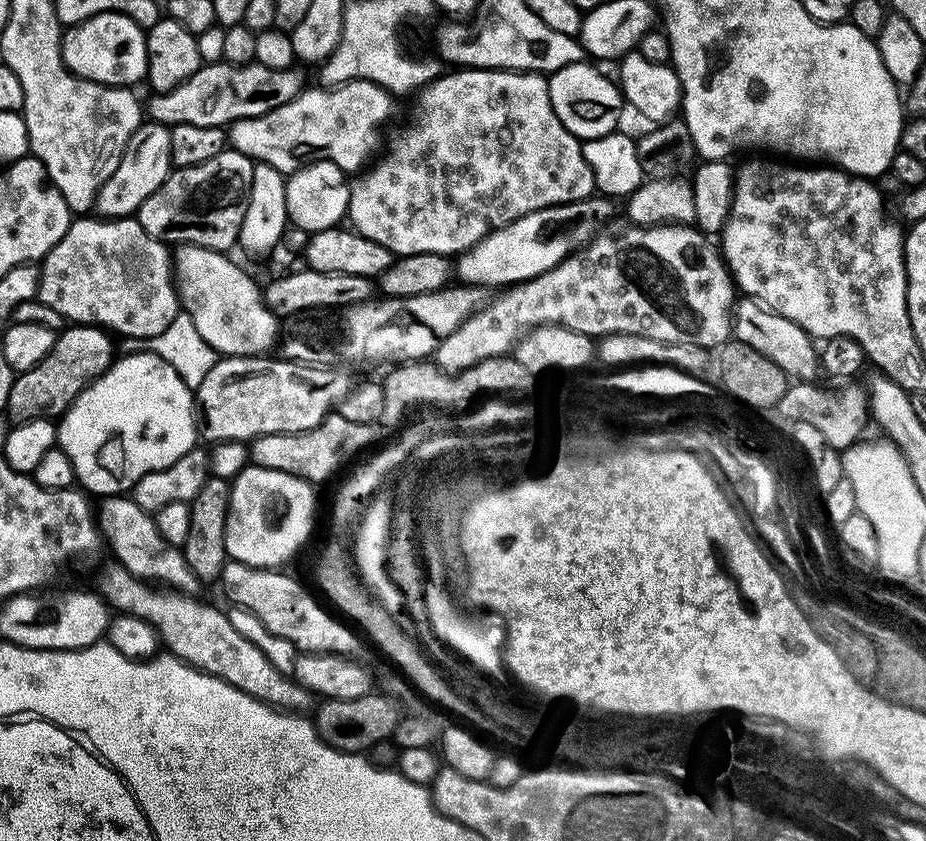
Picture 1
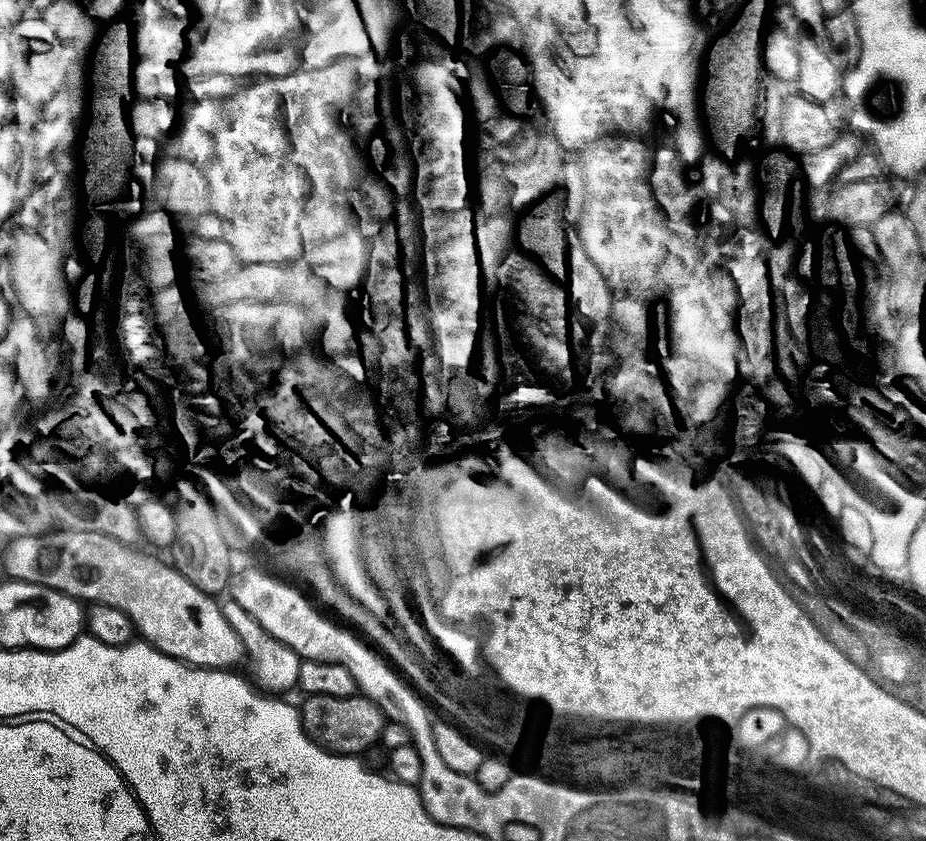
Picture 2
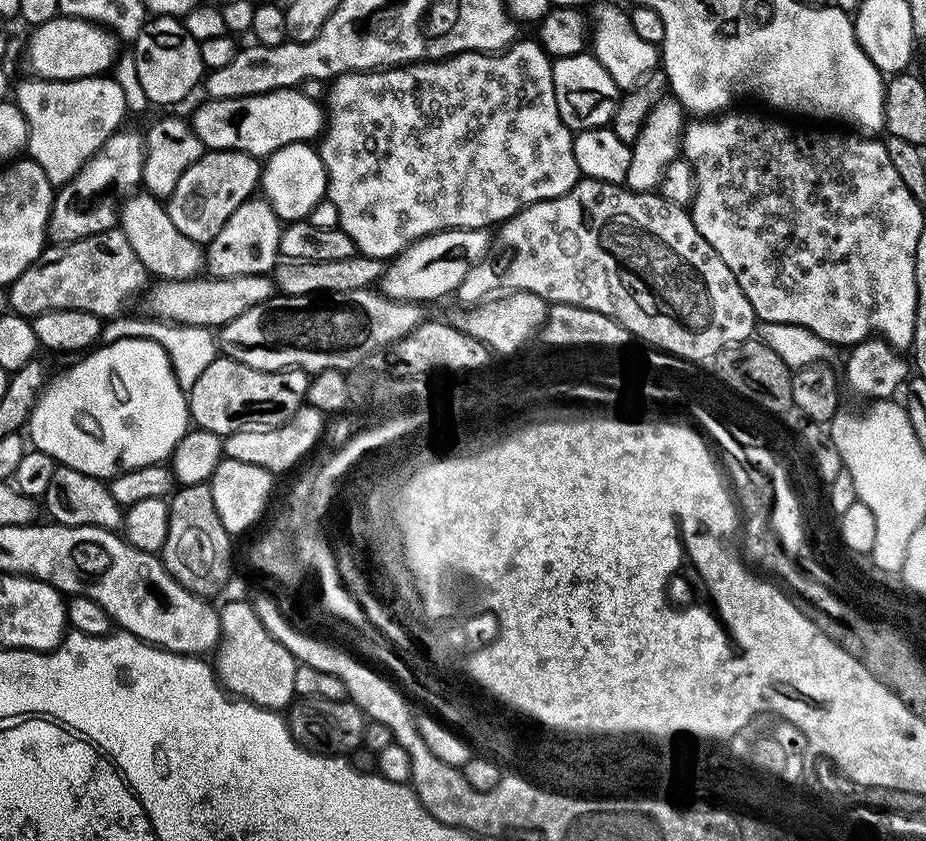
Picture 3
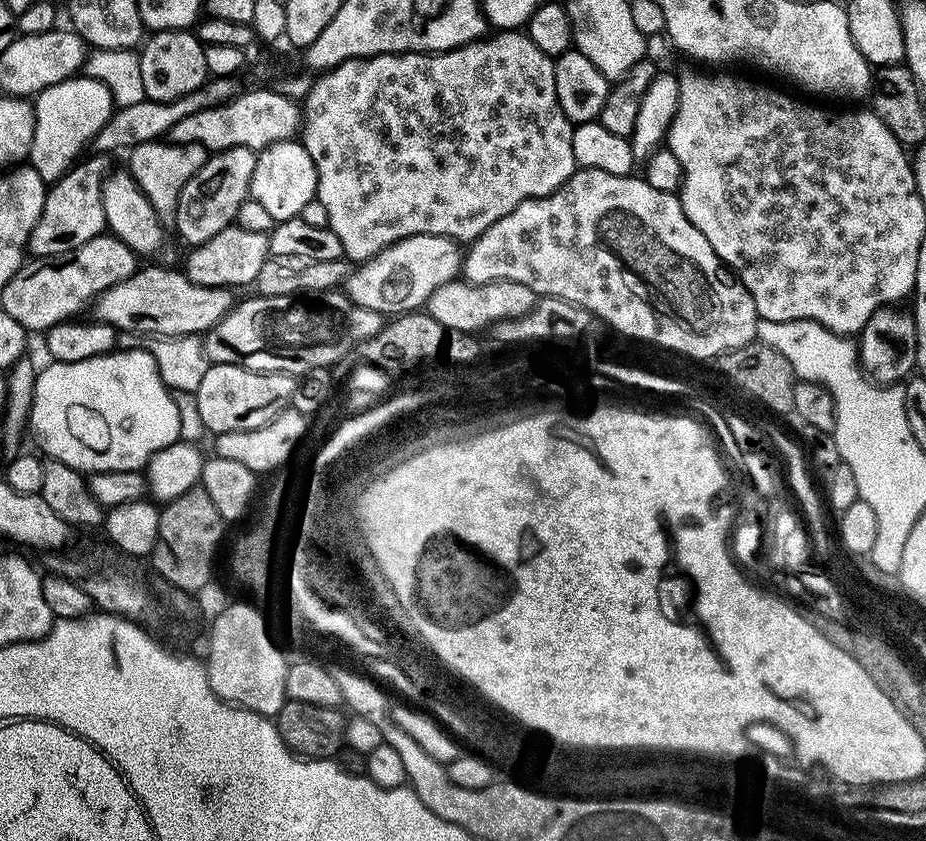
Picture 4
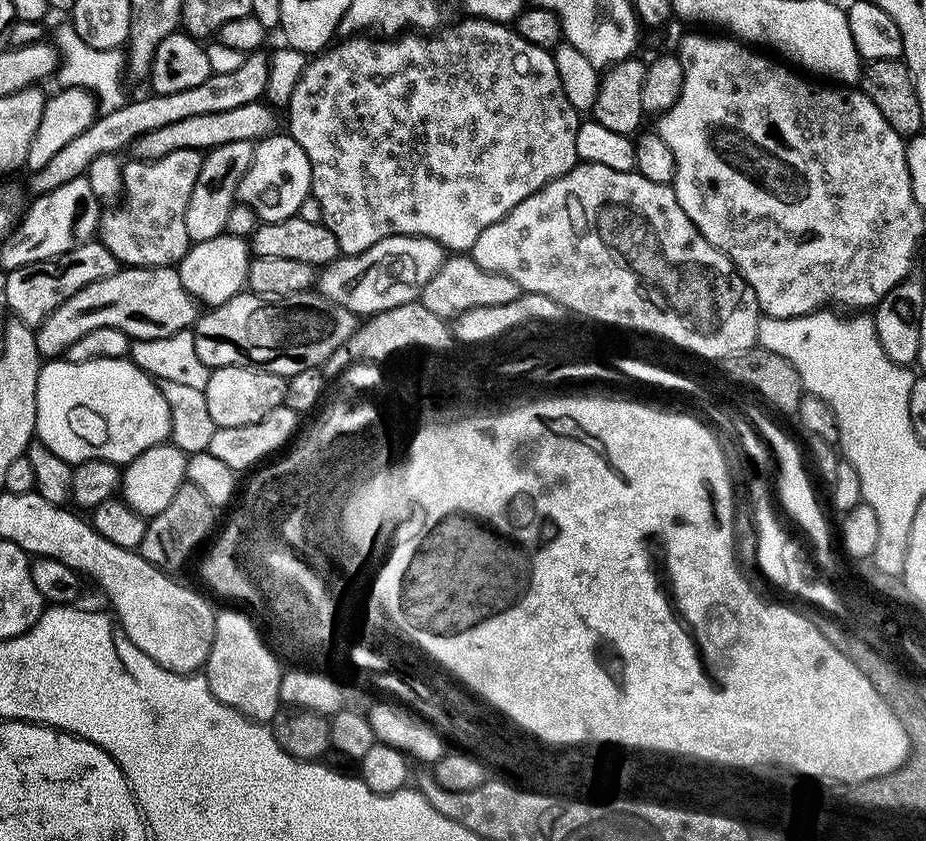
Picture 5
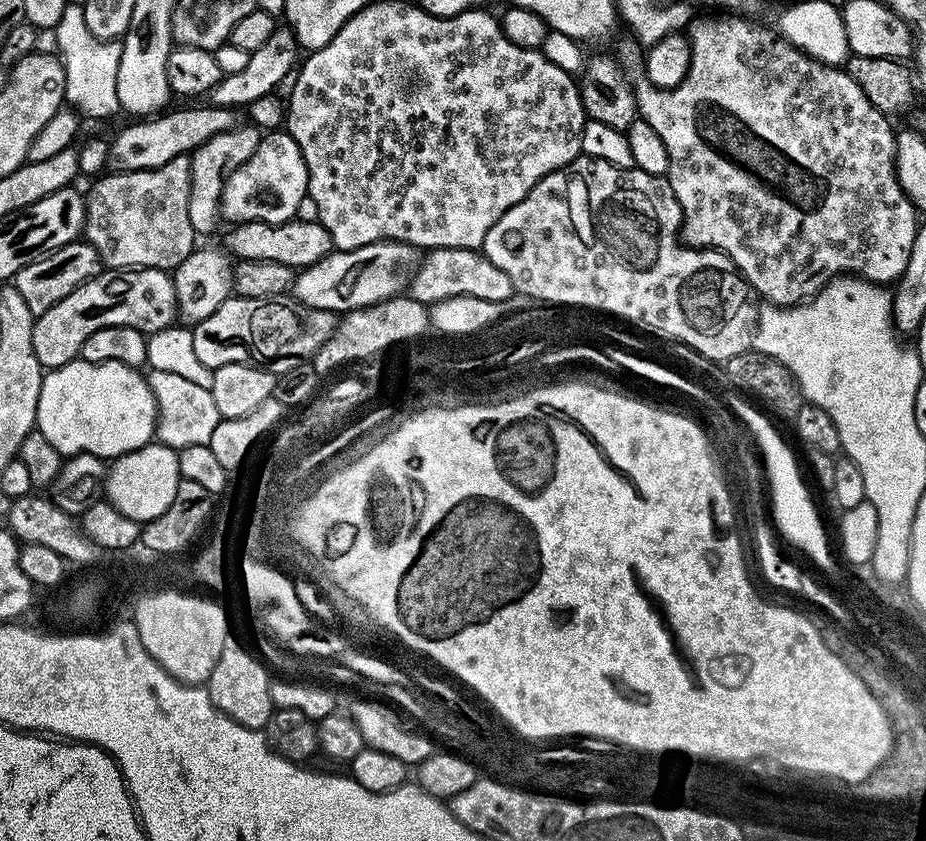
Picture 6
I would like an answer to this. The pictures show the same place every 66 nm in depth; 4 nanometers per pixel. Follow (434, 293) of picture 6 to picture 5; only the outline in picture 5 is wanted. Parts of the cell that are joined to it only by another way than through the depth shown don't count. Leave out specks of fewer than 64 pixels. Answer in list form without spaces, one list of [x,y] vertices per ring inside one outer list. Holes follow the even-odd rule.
[[[452,254],[445,259],[444,265],[426,282],[424,291],[418,300],[434,315],[443,318],[455,318],[460,313],[470,311],[476,307],[502,306],[504,303],[513,302],[521,296],[522,289],[510,278],[501,272],[482,270],[476,261],[468,254]]]

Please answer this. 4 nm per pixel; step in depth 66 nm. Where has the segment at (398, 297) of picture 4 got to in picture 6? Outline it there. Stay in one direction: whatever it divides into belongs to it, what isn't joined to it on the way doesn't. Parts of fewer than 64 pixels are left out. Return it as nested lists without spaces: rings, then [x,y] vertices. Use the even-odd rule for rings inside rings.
[[[380,240],[377,244],[367,244],[358,250],[342,252],[333,250],[326,258],[314,262],[308,268],[297,271],[290,289],[305,308],[321,308],[327,312],[343,314],[359,308],[368,308],[372,304],[380,304],[383,300],[401,295],[409,287],[410,277],[418,267],[418,252],[410,244],[402,244],[399,240]]]

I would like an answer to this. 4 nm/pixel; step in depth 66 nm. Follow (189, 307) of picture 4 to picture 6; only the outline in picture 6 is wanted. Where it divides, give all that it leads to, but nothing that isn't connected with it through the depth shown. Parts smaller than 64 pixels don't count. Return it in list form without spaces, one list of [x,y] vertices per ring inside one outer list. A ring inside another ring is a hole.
[[[122,268],[119,270],[102,270],[70,294],[66,294],[66,298],[62,298],[62,302],[50,306],[50,310],[41,312],[36,316],[34,322],[34,354],[38,354],[38,362],[45,370],[61,368],[79,357],[82,342],[86,342],[86,338],[90,338],[90,334],[94,334],[94,330],[102,330],[106,326],[134,326],[134,330],[151,334],[163,328],[173,327],[177,316],[175,282],[165,269]]]

